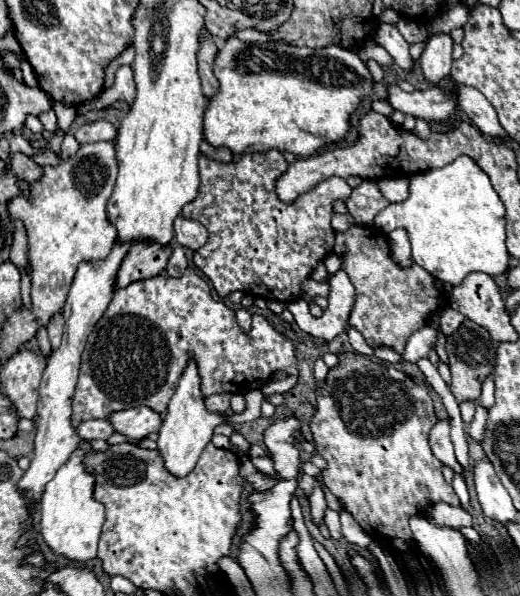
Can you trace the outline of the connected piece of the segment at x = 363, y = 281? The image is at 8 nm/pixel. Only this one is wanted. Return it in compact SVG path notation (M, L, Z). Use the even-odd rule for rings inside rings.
M353 225L345 233L337 233L333 251L341 257L343 269L357 291L349 325L355 327L371 347L387 345L401 353L407 339L429 321L429 315L449 304L446 295L443 297L443 291L435 285L437 279L429 271L421 269L417 263L401 267L393 261L387 237L377 227Z

